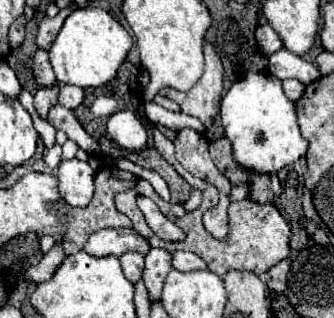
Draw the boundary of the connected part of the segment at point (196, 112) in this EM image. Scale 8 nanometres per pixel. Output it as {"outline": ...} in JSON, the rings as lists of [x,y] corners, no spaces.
{"outline":[[[205,42],[205,72],[199,82],[189,92],[179,92],[173,88],[163,88],[159,94],[175,100],[181,106],[181,112],[195,116],[203,122],[205,128],[211,128],[215,116],[219,114],[219,102],[223,92],[223,66],[215,48]]]}

